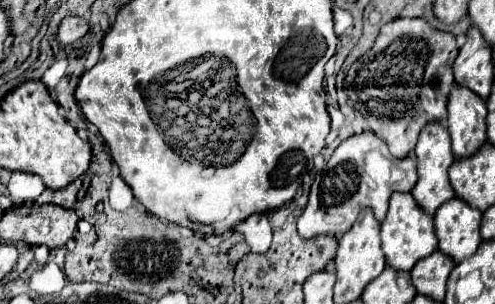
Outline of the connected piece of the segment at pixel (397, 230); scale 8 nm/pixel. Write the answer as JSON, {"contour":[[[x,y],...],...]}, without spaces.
{"contour":[[[397,192],[391,196],[387,218],[381,224],[381,248],[383,248],[385,262],[399,272],[403,272],[403,270],[409,272],[421,258],[427,258],[437,250],[433,218],[415,204],[411,194]]]}

